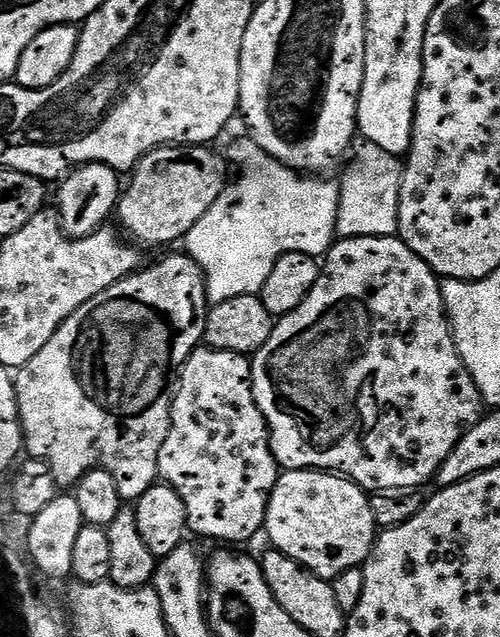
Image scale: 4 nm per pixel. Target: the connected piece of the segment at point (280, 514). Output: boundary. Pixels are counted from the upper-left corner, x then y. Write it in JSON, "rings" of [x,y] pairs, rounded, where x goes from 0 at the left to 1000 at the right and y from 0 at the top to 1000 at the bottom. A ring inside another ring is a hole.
{"rings":[[[578,736],[562,741],[544,768],[526,835],[544,848],[542,860],[662,915],[684,896],[722,892],[746,865],[756,827],[736,782],[712,757],[670,741]]]}

